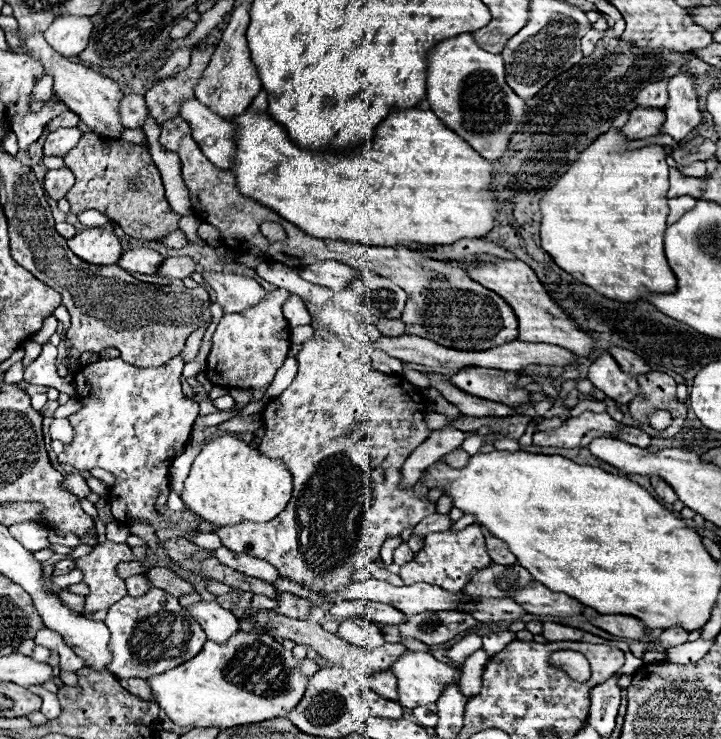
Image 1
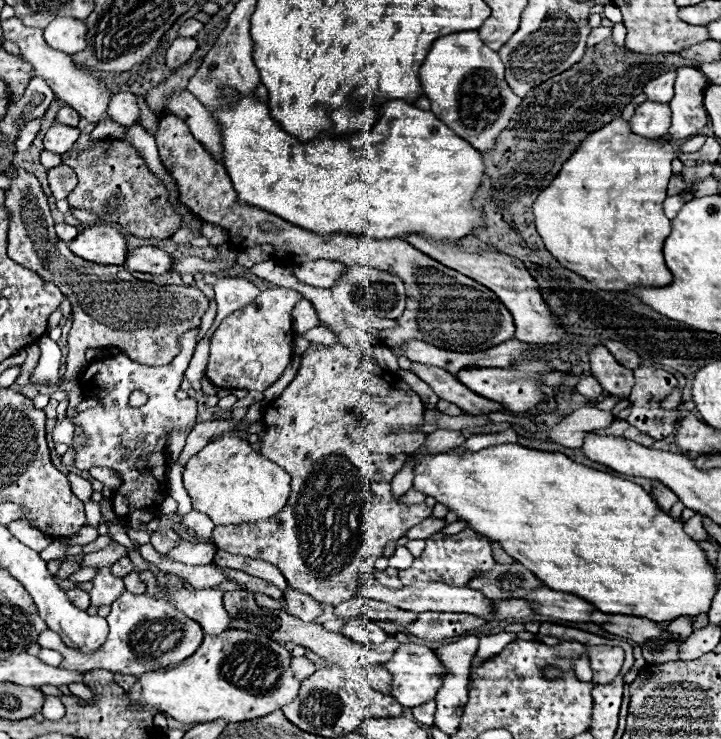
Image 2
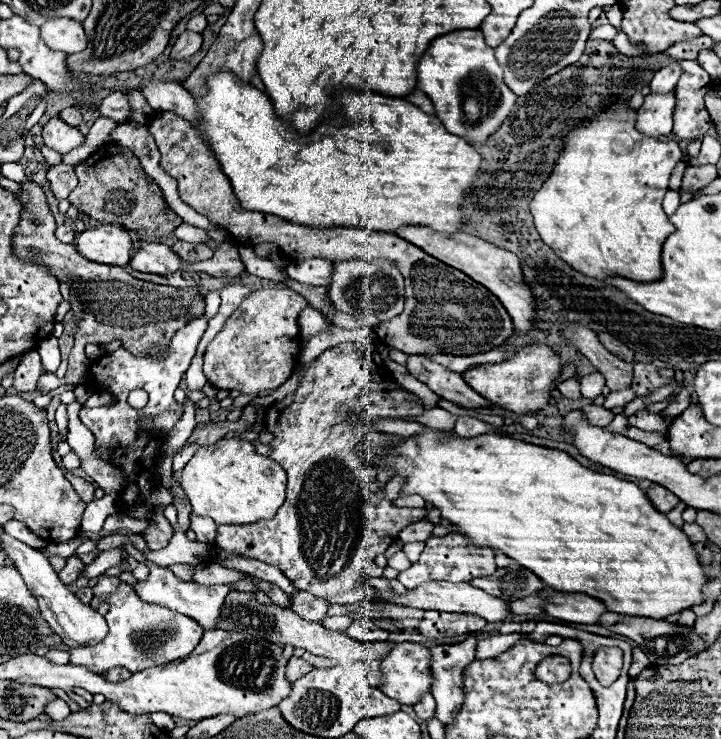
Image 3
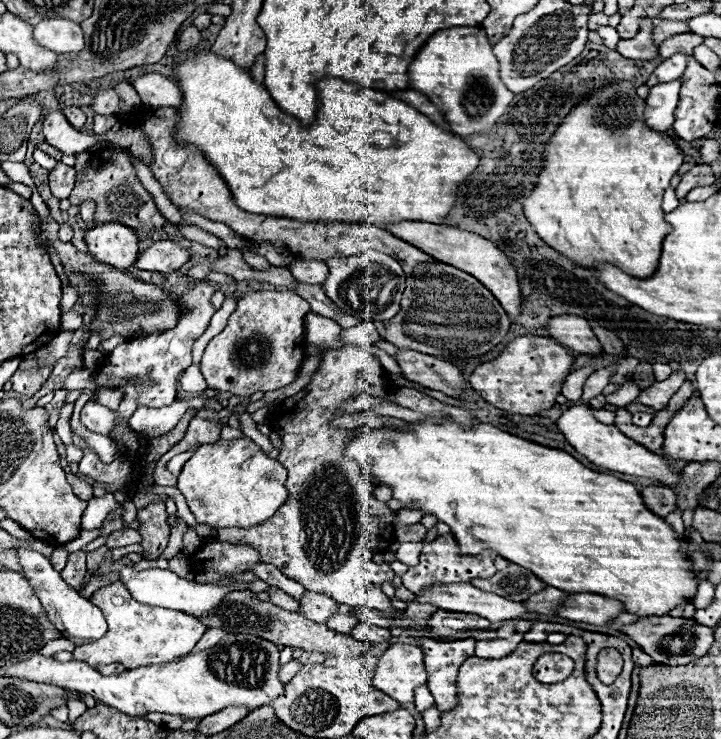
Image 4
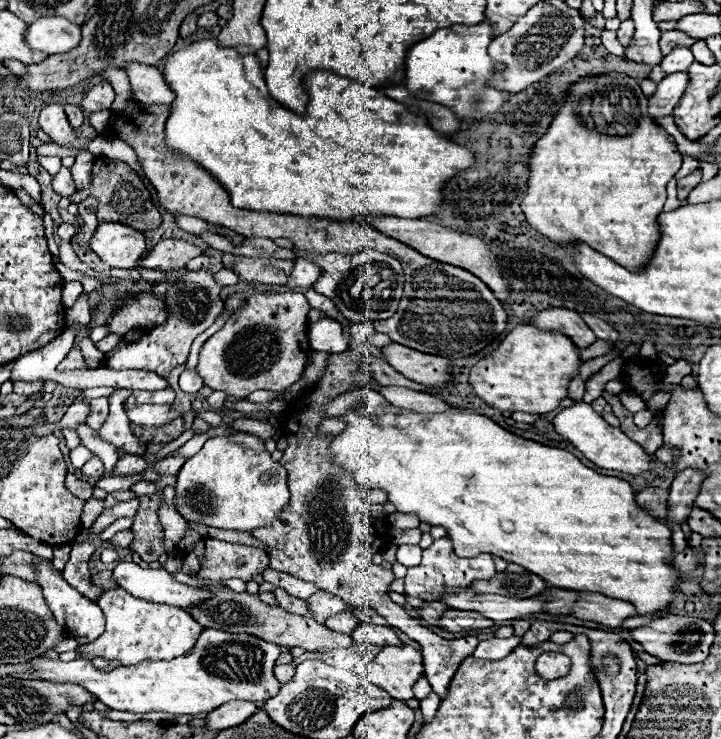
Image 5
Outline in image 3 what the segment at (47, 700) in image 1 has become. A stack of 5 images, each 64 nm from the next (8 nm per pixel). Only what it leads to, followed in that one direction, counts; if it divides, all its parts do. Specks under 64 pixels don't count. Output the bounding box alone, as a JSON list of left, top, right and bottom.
[44,700,70,720]

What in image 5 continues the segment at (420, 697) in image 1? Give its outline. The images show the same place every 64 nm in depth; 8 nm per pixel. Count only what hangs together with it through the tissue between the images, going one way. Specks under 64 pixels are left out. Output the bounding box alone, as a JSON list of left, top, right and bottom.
[368,646,424,700]

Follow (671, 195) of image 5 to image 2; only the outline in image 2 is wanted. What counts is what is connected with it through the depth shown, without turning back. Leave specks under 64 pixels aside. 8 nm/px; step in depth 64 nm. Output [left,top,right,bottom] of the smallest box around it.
[664,194,684,218]

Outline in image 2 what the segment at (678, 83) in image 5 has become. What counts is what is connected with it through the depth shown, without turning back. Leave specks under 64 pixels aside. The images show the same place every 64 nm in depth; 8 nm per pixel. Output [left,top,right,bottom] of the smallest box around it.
[632,100,670,138]

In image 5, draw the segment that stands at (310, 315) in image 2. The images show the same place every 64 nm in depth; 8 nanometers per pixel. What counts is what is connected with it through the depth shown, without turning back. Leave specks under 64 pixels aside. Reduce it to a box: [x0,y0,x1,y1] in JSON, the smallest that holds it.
[308,318,348,352]

